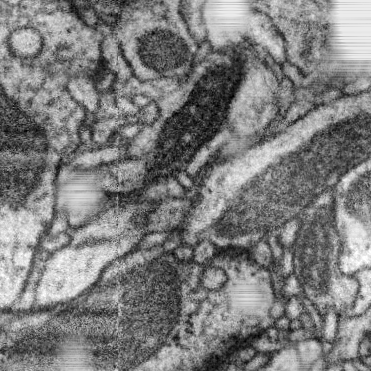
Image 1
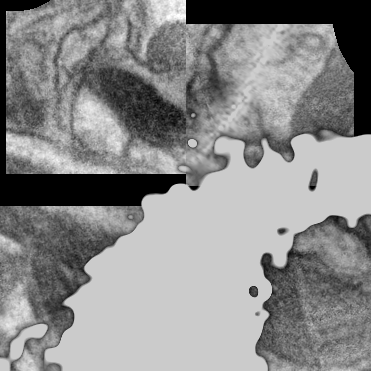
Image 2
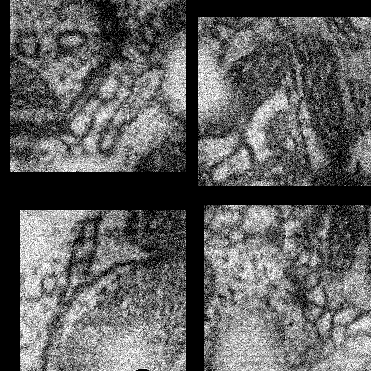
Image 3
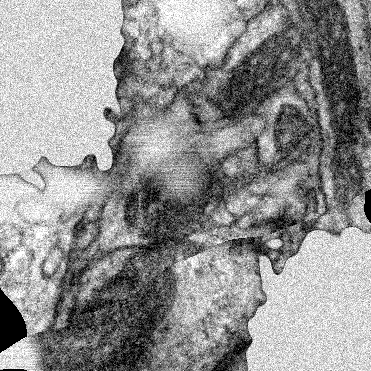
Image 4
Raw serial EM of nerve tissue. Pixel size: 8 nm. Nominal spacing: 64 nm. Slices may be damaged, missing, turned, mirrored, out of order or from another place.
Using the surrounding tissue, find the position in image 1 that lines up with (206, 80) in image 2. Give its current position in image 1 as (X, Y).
(111, 62)

